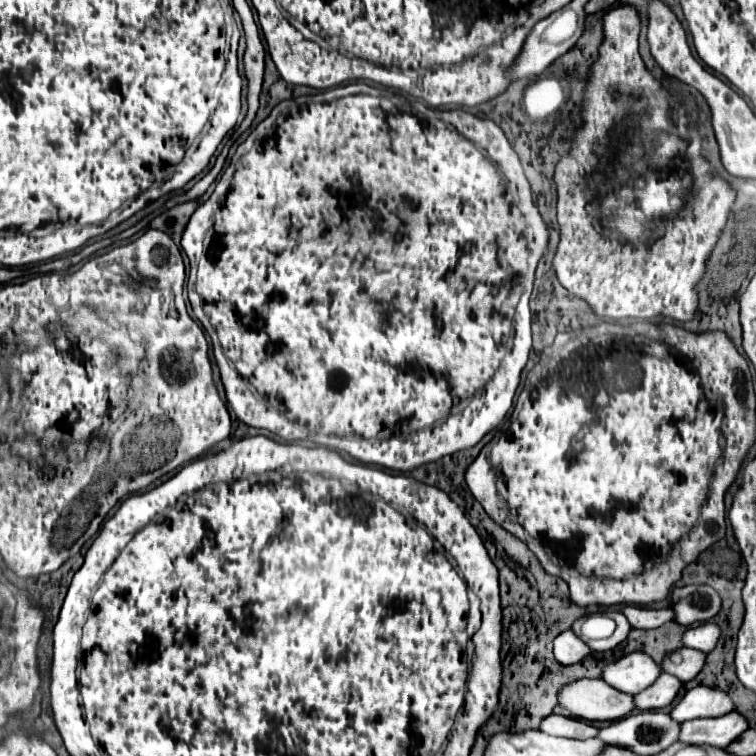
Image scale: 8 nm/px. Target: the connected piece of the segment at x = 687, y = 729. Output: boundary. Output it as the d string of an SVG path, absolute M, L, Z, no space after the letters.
M737 711L715 719L693 719L681 725L679 741L687 745L713 745L713 747L727 747L733 743L749 723Z

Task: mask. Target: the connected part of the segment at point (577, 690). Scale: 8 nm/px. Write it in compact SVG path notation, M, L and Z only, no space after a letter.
M579 679L565 685L559 693L559 705L587 721L619 721L635 709L633 695L613 689L601 679Z

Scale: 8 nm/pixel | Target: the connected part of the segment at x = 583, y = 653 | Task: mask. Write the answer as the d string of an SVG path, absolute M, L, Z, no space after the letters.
M565 631L555 639L555 659L561 665L573 665L589 657L593 651L589 651L589 645L585 645L583 639L579 639L573 631Z

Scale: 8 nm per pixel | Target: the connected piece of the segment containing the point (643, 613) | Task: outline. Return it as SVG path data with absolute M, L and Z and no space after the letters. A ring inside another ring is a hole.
M627 605L627 607L623 607L623 613L635 629L657 629L657 627L675 619L675 613L673 613L671 607L651 609L651 607Z

